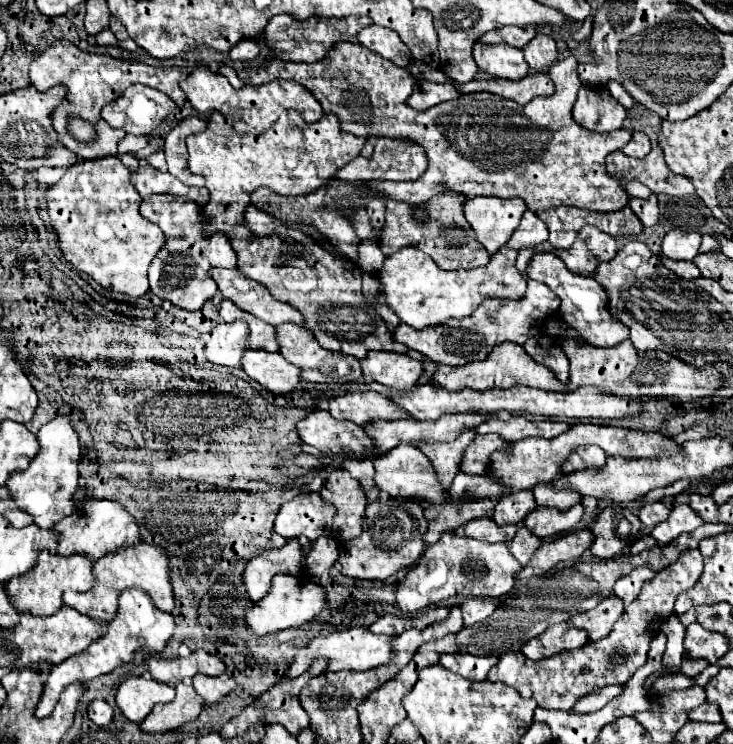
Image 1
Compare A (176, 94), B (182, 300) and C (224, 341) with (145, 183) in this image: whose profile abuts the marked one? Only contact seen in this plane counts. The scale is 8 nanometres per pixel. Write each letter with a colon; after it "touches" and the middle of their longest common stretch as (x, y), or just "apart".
A: apart
B: touches (174, 195)
C: apart

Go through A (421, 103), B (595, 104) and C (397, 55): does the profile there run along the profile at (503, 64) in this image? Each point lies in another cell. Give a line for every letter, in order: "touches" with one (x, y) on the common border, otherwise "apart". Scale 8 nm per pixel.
A: apart
B: apart
C: apart

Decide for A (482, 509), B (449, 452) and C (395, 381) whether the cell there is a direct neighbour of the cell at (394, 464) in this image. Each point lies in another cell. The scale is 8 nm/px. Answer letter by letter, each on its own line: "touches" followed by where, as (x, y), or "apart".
A: touches (436, 503)
B: touches (432, 469)
C: apart

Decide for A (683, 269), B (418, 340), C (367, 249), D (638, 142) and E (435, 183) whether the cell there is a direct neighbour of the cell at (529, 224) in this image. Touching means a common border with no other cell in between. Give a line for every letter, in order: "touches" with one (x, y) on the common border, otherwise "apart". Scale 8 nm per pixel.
A: apart
B: touches (468, 314)
C: touches (382, 265)
D: apart
E: touches (533, 211)

